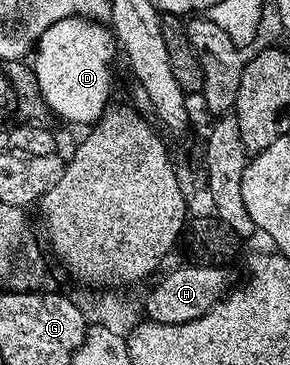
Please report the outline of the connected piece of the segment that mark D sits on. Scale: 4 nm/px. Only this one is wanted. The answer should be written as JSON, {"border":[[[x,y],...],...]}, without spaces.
{"border":[[[94,19],[54,21],[54,25],[40,32],[34,51],[35,47],[36,56],[30,59],[30,66],[49,112],[68,123],[95,124],[112,95],[112,58],[118,55],[118,47],[111,30]]]}

